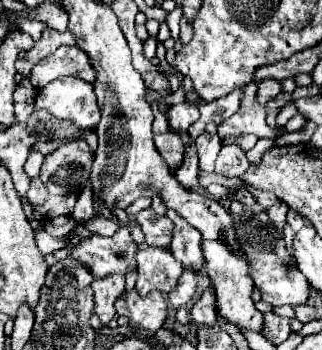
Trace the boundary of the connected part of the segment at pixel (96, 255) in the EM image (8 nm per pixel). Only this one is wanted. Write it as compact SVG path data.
M118 209L120 229L112 237L90 235L78 247L72 249L72 257L80 259L86 267L90 267L94 279L108 277L110 273L128 275L136 271L136 253L138 245L130 233L130 219L128 213Z

